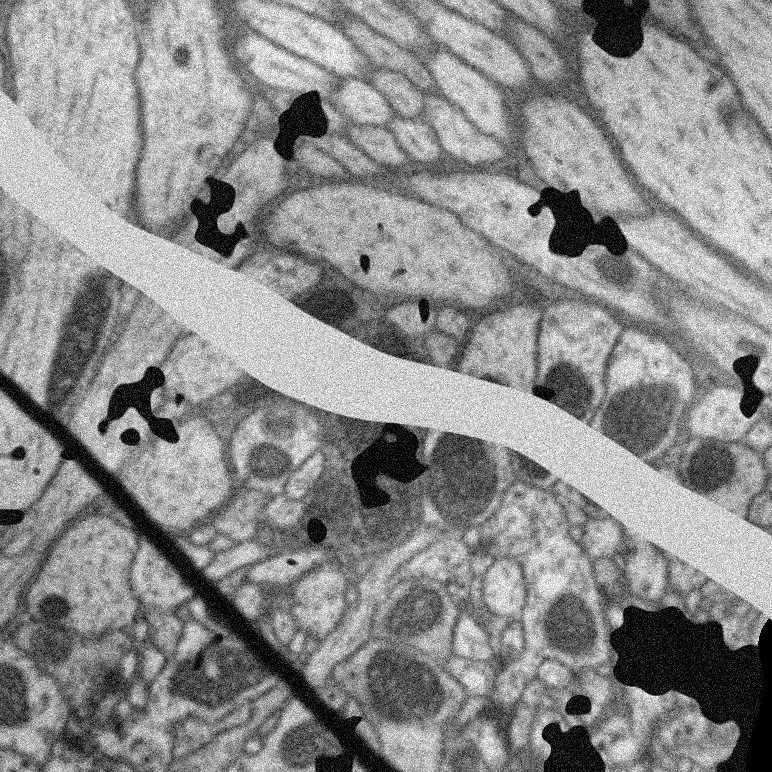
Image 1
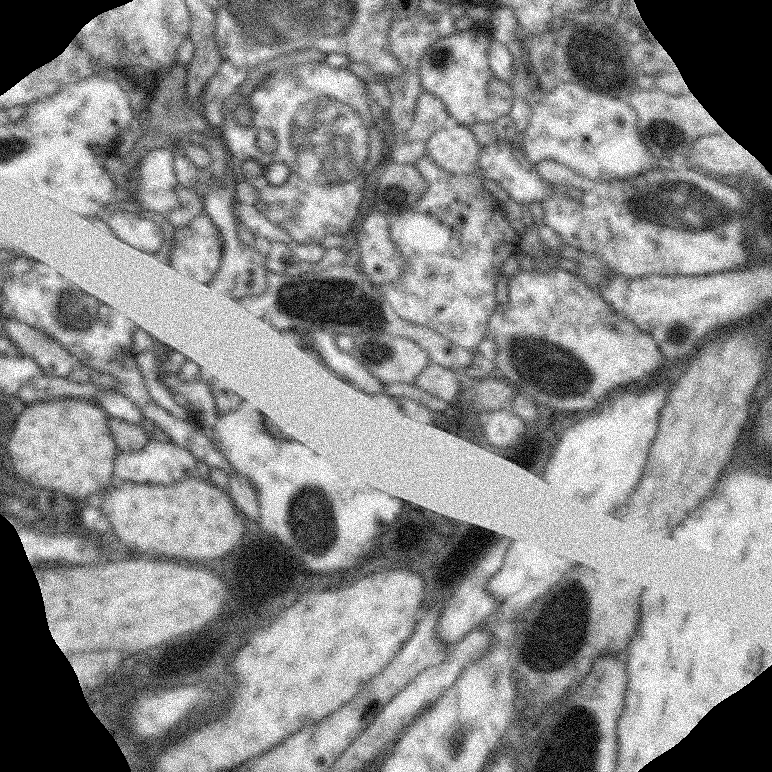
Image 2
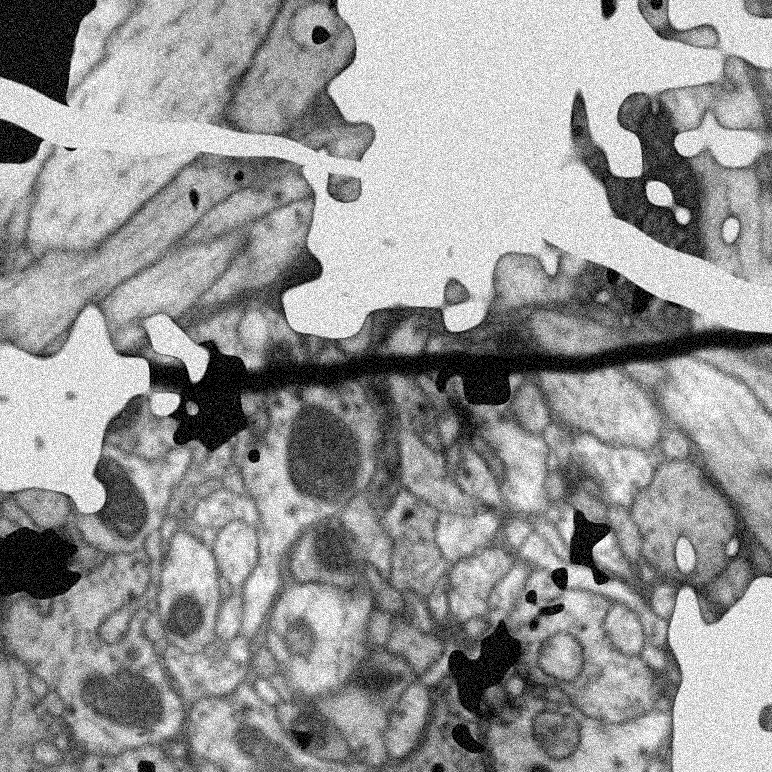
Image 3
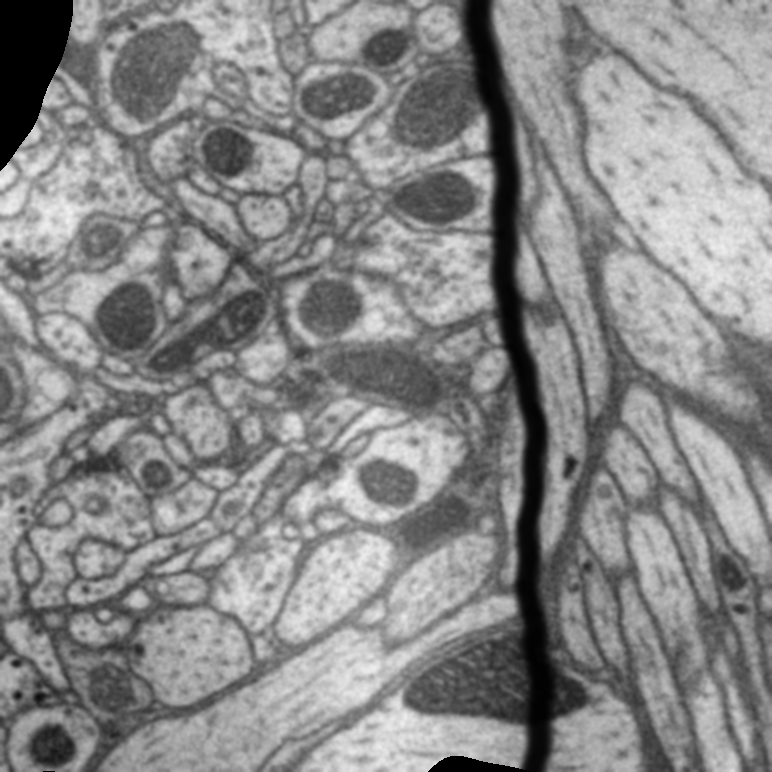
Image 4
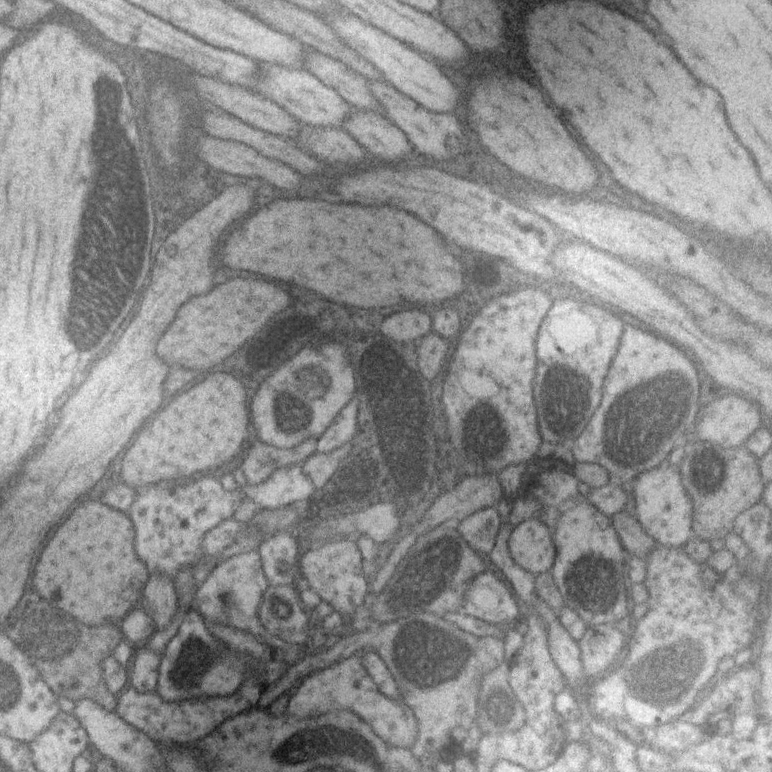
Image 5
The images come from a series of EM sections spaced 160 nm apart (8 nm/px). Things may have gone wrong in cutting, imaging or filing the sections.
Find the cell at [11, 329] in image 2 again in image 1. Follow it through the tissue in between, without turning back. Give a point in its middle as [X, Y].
[207, 677]

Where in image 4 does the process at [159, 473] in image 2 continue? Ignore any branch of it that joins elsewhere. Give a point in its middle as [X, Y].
[251, 587]

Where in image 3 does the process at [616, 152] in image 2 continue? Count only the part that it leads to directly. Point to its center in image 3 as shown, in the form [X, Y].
[117, 503]

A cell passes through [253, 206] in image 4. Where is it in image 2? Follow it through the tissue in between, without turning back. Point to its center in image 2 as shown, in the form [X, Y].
[454, 150]

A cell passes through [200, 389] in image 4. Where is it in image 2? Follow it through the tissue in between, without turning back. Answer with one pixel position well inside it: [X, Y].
[194, 255]

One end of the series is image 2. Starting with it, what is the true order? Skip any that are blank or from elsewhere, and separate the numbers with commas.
2, 3, 4, 5, 1

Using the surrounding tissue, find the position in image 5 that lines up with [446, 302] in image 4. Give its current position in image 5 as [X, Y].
[472, 360]

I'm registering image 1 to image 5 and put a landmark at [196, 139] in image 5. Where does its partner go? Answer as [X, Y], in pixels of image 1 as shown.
[209, 115]

